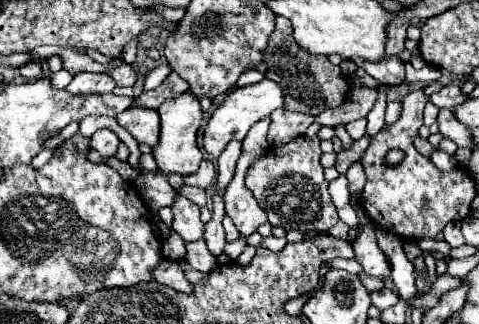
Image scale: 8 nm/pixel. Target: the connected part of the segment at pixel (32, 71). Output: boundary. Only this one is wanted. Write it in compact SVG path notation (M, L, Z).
M31 61L31 63L27 63L27 65L23 65L21 69L19 69L19 73L25 77L25 79L35 79L35 77L39 77L41 75L41 63L39 61Z

